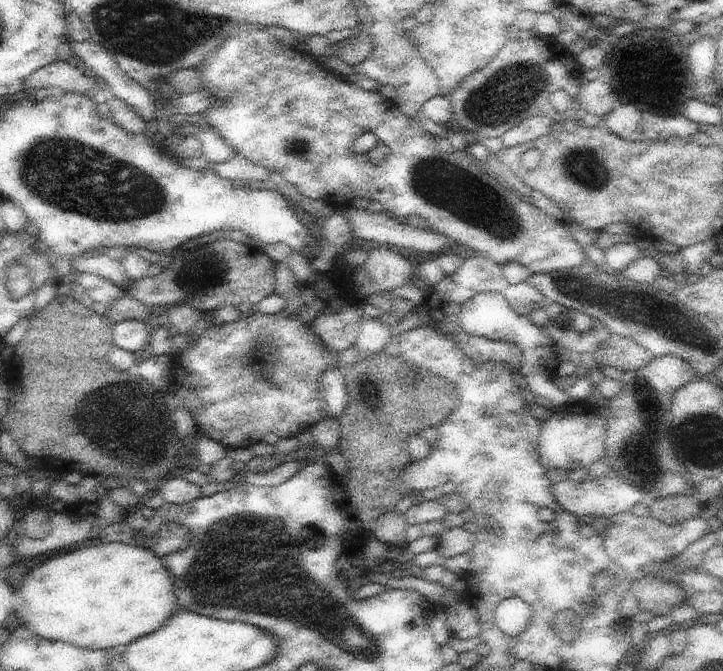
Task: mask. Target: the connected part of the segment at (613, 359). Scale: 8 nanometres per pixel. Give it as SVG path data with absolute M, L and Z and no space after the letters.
M612 333L599 349L598 362L601 366L609 365L626 372L645 368L653 357L634 340Z

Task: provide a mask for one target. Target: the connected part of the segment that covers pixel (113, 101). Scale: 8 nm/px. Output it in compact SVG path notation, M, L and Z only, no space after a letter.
M108 86L104 89L98 90L96 94L92 95L94 102L97 105L106 104L110 110L110 117L118 126L122 126L126 132L132 134L142 134L146 130L146 122L140 114L122 98L118 98L111 88Z

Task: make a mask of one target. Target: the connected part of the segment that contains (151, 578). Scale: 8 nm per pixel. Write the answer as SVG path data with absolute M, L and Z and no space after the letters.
M120 541L101 543L100 546L76 548L46 560L24 578L22 588L16 588L17 602L14 613L24 626L32 628L44 640L68 642L84 650L109 649L128 646L164 626L166 620L182 612L174 588L174 578L164 564L164 558L148 548L140 548Z

